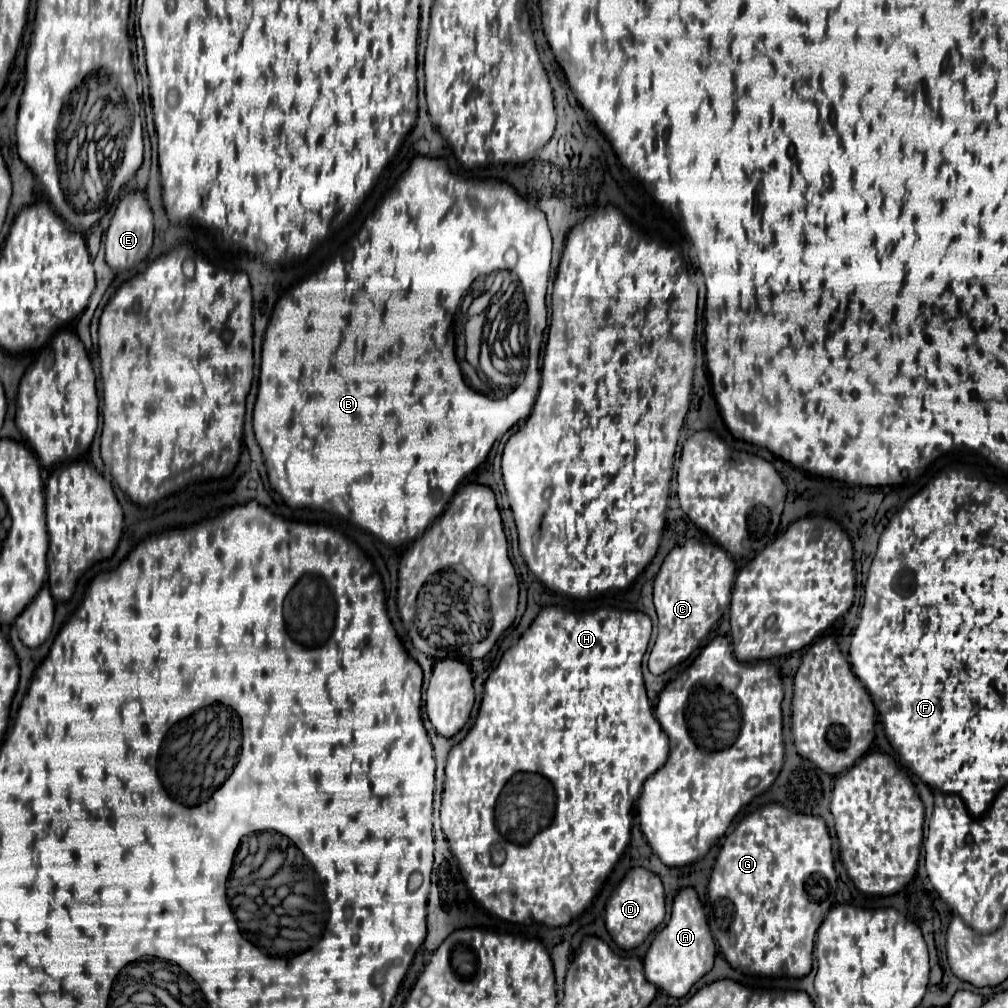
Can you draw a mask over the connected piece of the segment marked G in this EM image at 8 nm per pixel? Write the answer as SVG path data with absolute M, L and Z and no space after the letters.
M767 804L740 820L735 830L723 838L707 886L711 934L731 968L739 968L743 974L803 978L811 972L815 934L825 914L835 904L835 892L837 874L825 820L791 812L781 804Z

